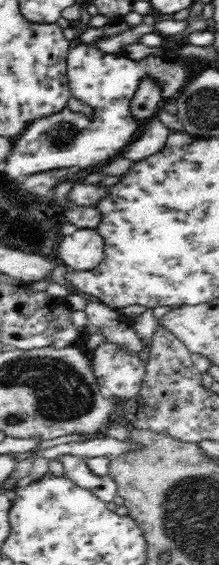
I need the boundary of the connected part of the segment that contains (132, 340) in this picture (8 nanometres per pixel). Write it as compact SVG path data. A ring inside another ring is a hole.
M95 300L86 304L85 311L89 320L86 330L90 334L104 333L106 341L118 343L137 355L142 350L140 340L134 331L133 319L125 319L120 311Z

